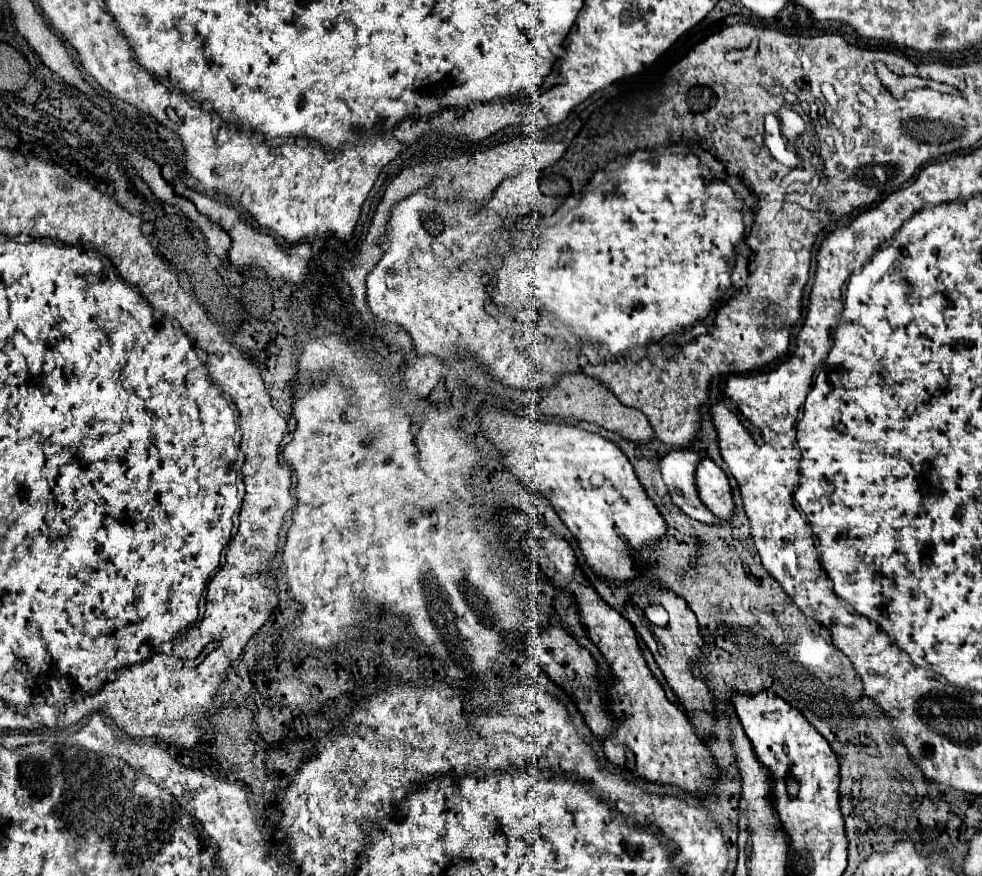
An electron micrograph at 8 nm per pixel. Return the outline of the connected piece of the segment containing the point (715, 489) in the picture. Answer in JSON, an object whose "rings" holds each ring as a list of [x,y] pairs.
{"rings":[[[704,458],[698,464],[698,496],[718,518],[730,520],[734,514],[732,488],[726,474],[710,460]]]}

